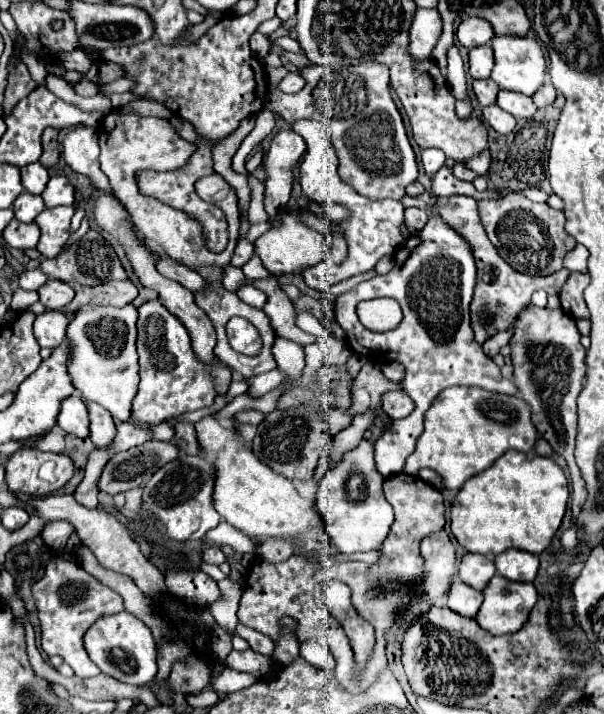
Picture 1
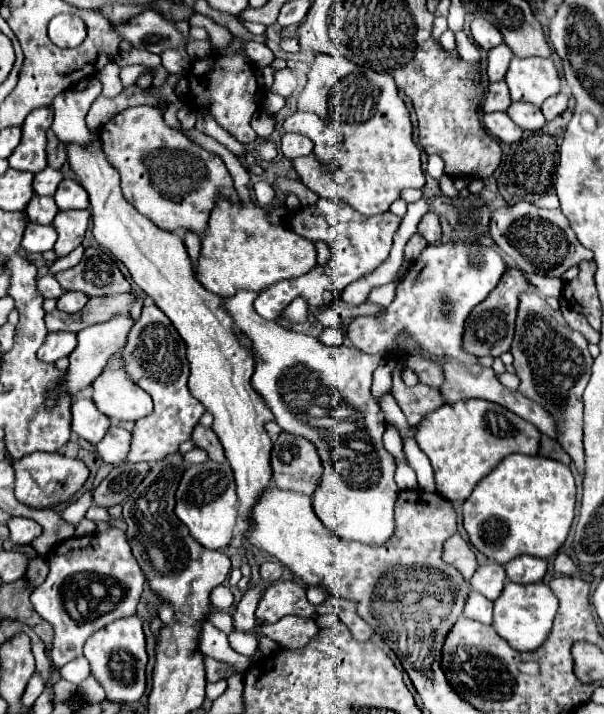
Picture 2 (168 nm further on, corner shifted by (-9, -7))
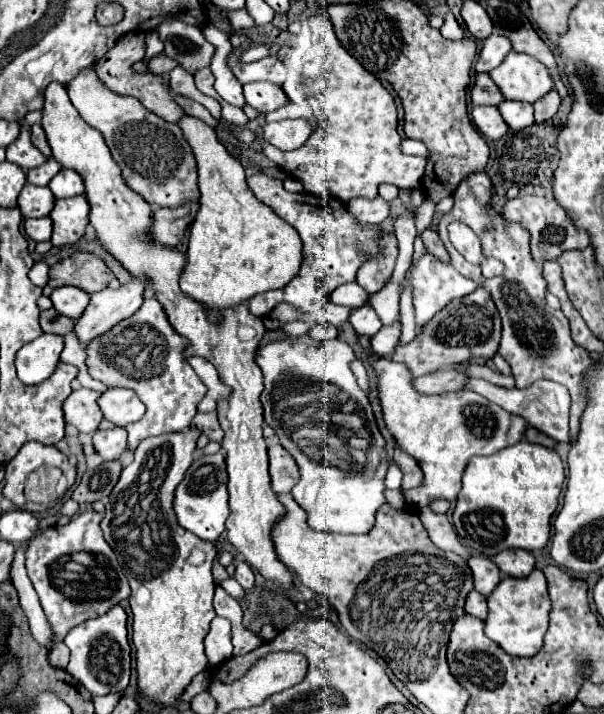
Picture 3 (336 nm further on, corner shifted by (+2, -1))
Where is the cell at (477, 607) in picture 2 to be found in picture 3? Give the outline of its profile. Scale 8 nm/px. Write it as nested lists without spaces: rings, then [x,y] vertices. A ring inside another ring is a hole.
[[[472,589],[468,593],[468,599],[466,599],[466,613],[468,615],[474,615],[478,619],[486,619],[486,613],[488,613],[488,607],[486,607],[486,597],[480,595],[476,589]]]

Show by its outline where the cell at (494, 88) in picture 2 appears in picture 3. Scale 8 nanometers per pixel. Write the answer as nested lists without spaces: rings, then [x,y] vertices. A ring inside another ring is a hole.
[[[486,73],[476,75],[470,97],[472,97],[472,105],[500,105],[504,101],[498,87],[490,79],[490,75],[486,75]]]

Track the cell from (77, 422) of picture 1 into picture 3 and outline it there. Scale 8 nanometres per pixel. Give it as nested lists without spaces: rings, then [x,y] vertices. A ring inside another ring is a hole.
[[[78,389],[72,391],[70,397],[64,401],[64,419],[66,423],[74,425],[80,433],[94,433],[102,421],[100,407],[96,405],[96,399],[100,393],[90,389]]]

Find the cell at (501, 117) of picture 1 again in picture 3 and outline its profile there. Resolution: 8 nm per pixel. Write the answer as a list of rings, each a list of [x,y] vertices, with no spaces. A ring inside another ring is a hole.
[[[474,107],[472,121],[478,131],[490,139],[500,139],[508,131],[506,121],[498,113],[498,107]]]

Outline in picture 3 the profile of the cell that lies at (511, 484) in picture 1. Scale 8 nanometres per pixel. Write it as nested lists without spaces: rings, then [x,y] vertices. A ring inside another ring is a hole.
[[[524,439],[494,455],[472,457],[464,471],[462,491],[452,513],[454,529],[462,543],[474,553],[490,559],[498,553],[494,563],[502,573],[510,577],[526,577],[534,571],[534,555],[530,551],[544,549],[550,539],[550,517],[558,507],[562,485],[564,465],[560,455]]]

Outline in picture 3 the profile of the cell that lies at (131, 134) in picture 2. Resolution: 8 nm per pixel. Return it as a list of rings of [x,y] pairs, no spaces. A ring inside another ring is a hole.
[[[92,67],[84,69],[76,79],[72,79],[66,89],[80,117],[104,135],[114,161],[122,169],[122,179],[132,191],[156,207],[180,207],[198,199],[200,193],[196,185],[198,175],[194,151],[176,123],[160,119],[138,99],[120,97],[108,91]]]

